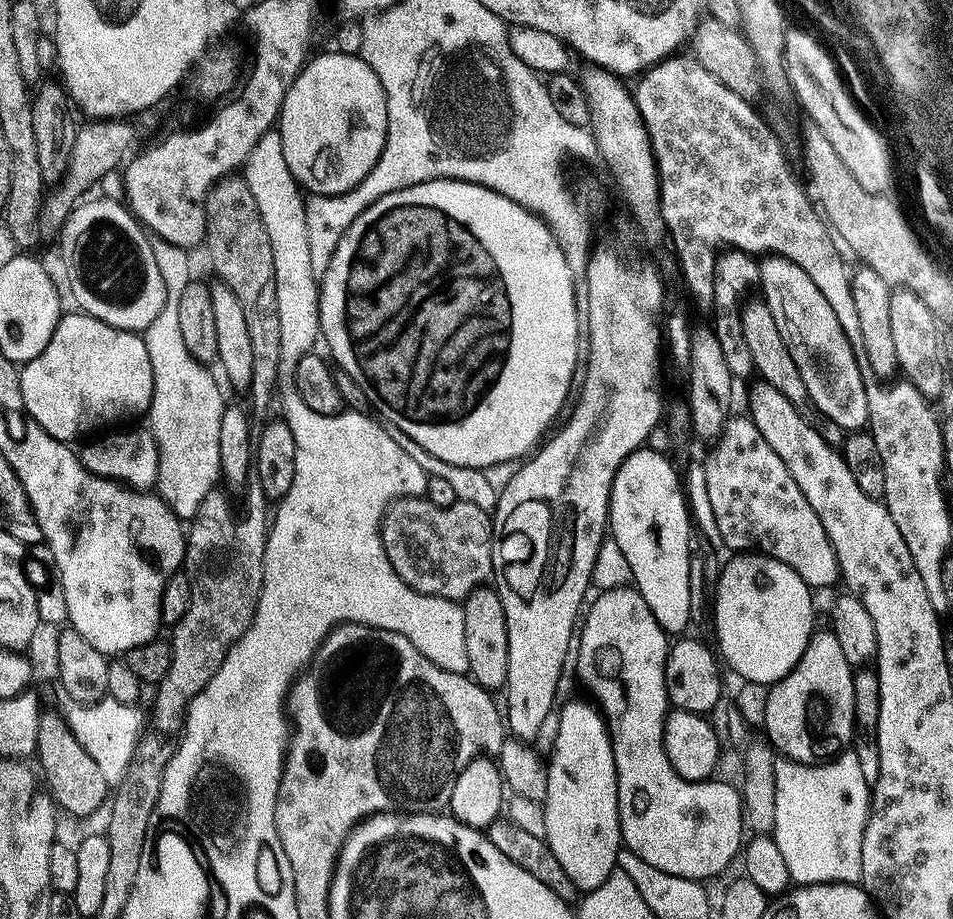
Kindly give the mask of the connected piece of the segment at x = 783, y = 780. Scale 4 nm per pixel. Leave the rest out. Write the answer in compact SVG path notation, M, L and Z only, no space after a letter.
M849 750L819 766L789 763L788 769L777 775L774 839L797 885L859 885L863 881L862 842L874 792L854 753Z

